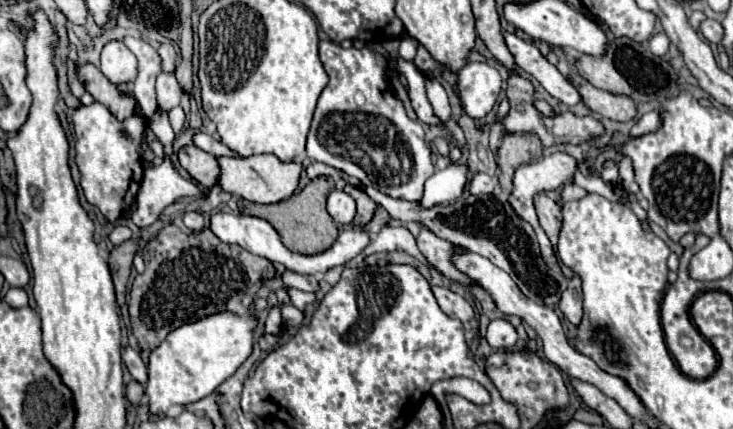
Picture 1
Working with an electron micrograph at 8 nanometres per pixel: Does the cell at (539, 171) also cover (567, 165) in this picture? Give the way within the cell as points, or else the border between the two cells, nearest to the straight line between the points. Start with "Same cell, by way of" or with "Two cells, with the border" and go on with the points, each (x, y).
Same cell, by way of (554, 169)

